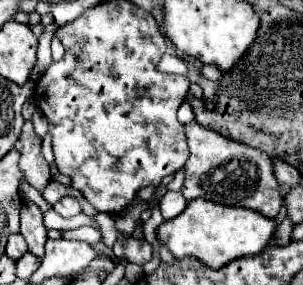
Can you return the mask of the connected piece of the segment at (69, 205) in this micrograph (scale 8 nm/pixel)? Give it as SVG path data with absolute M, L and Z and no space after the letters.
M71 195L61 197L61 199L53 205L53 209L55 209L61 217L73 217L73 215L81 213L81 205L79 205L79 201L77 201L75 197L71 197Z

